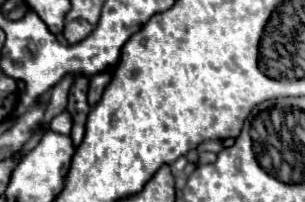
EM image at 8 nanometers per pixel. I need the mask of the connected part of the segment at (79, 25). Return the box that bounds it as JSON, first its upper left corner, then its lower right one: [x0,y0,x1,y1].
[64,20,92,44]

